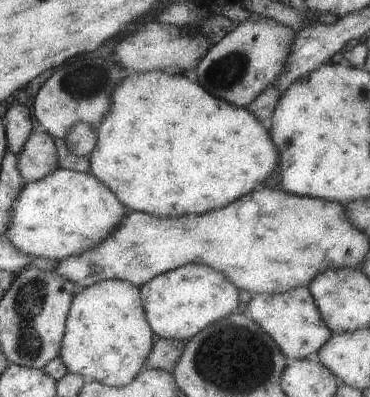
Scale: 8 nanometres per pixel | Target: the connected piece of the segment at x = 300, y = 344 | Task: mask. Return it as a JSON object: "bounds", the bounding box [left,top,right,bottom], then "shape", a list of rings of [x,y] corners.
{"bounds":[249,285,332,359],"shape":[[[307,285],[282,293],[249,294],[249,314],[269,334],[277,346],[291,358],[302,359],[317,356],[321,345],[329,340],[332,330],[323,322],[313,295]]]}

